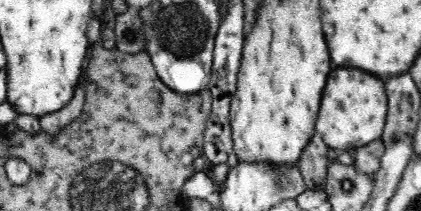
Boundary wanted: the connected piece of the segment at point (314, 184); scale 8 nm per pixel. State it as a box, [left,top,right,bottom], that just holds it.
[298,132,329,189]

